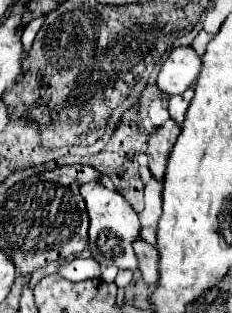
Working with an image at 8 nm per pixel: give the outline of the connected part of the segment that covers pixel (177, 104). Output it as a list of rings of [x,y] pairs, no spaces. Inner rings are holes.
[[[189,88],[187,92],[183,92],[183,94],[177,94],[177,96],[171,96],[169,98],[169,114],[171,114],[171,118],[175,120],[175,122],[183,122],[183,118],[185,118],[185,112],[187,112],[187,108],[189,108],[189,104],[191,104],[191,98],[193,98],[193,88]]]

